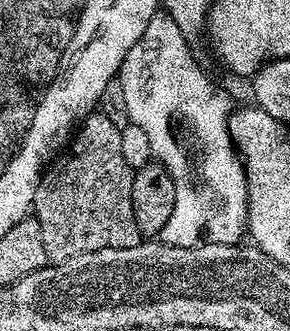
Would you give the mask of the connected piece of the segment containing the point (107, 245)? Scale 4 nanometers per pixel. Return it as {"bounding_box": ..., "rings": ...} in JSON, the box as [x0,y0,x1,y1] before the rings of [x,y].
{"bounding_box":[33,113,141,264],"rings":[[[91,113],[84,118],[74,132],[73,138],[70,140],[69,146],[44,170],[40,181],[39,188],[35,194],[33,204],[33,218],[41,225],[41,235],[45,241],[45,251],[48,260],[52,264],[64,263],[73,257],[77,257],[81,253],[93,253],[97,249],[133,249],[133,245],[141,242],[141,236],[137,229],[137,217],[133,217],[133,177],[135,171],[125,161],[125,157],[121,154],[121,128],[113,125],[113,121],[109,121],[109,117],[105,117],[102,113]]]}

